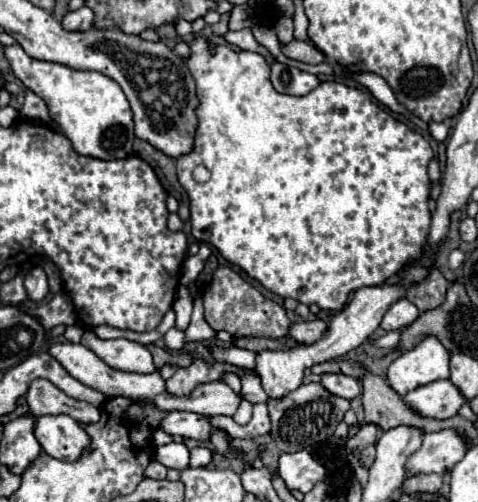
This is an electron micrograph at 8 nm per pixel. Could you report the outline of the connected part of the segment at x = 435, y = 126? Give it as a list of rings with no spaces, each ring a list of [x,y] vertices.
[[[429,122],[429,134],[431,134],[437,142],[443,142],[443,140],[447,138],[449,130],[447,130],[447,126],[441,124],[441,122]]]

